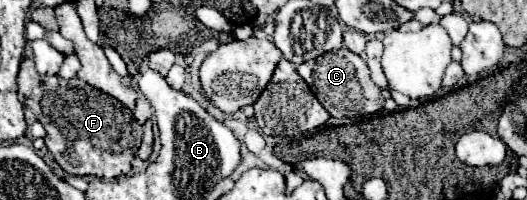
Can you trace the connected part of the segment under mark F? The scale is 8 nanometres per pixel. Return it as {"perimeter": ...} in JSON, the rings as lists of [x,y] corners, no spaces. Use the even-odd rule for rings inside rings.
{"perimeter":[[[24,57],[18,71],[18,91],[24,95],[24,105],[46,129],[46,147],[54,161],[72,175],[120,177],[130,171],[130,163],[140,147],[142,127],[132,117],[132,111],[118,99],[94,89],[78,77],[62,79],[58,75],[40,75],[32,59]]]}

